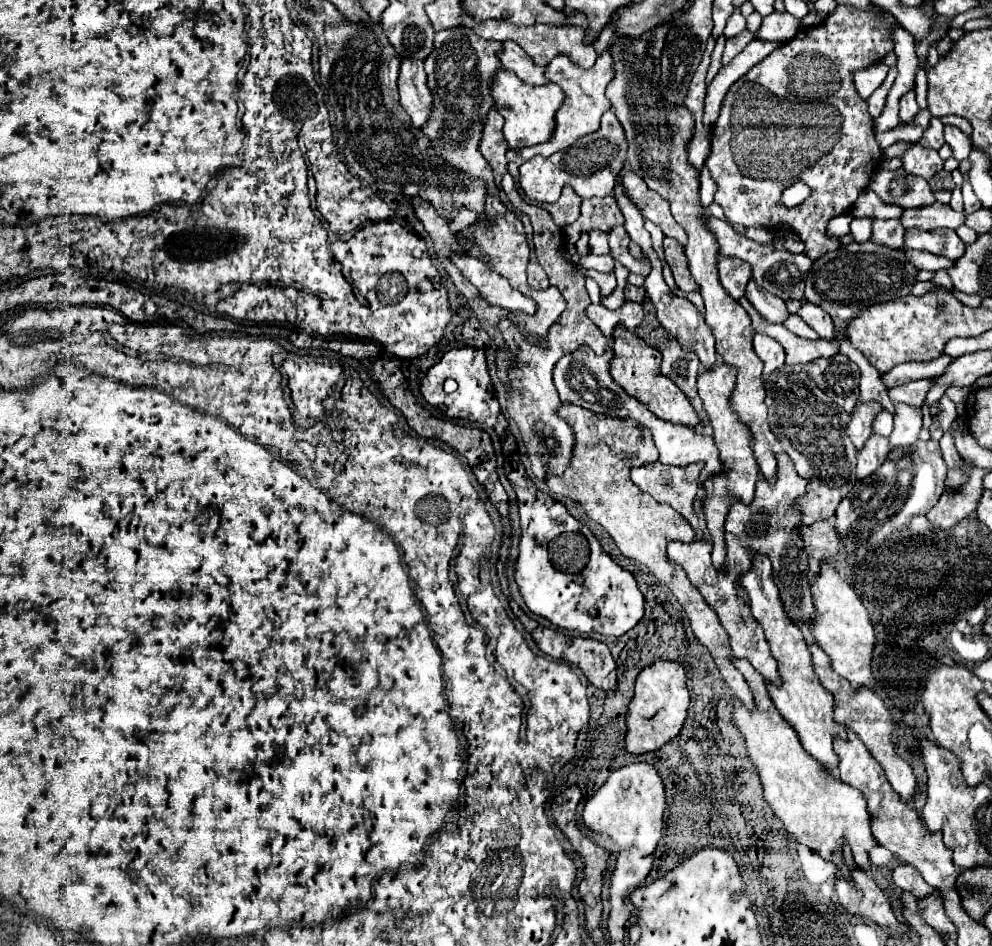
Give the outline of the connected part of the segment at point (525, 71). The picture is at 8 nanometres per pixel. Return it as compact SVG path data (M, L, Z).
M512 41L504 43L504 51L500 53L500 59L502 59L502 65L506 69L514 71L526 83L532 83L532 85L536 85L536 83L540 83L540 85L550 83L546 79L546 75L544 75L546 67L536 65L532 61L532 57L524 49L520 49L516 43L512 43Z

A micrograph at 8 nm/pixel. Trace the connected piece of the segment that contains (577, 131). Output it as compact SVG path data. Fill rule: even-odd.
M604 51L602 55L598 55L592 69L580 67L568 55L556 55L548 63L548 79L562 87L562 91L566 93L566 103L556 113L556 129L554 129L552 141L548 141L544 145L524 147L522 151L514 151L514 167L508 167L508 173L514 177L517 184L519 183L519 167L522 163L526 163L530 157L534 157L536 153L548 157L556 151L562 151L562 149L570 147L576 139L580 139L580 137L584 137L584 135L588 135L588 133L592 133L600 127L600 117L612 107L610 101L604 95L604 91L606 91L608 83L612 81L612 77L614 77L614 59L612 59L610 51Z

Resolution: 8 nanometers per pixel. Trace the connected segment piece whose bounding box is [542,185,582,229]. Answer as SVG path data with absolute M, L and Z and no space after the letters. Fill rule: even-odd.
M567 185L563 188L558 201L542 207L552 215L554 223L556 223L560 229L564 229L566 225L572 225L572 223L580 217L580 201L582 201L582 199Z

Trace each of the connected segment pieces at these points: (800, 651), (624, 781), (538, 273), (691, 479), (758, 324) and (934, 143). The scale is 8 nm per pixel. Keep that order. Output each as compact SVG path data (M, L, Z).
M762 555L754 557L752 571L742 577L742 587L750 595L752 615L764 627L764 635L766 635L766 641L770 645L772 657L778 661L778 673L782 677L782 685L780 687L768 685L770 699L774 701L780 715L796 731L804 751L808 755L812 755L830 775L836 775L836 767L838 767L840 759L836 757L832 743L836 737L846 739L846 727L836 723L832 717L834 697L830 691L826 691L822 687L822 683L820 683L820 679L812 667L810 651L808 651L808 645L802 637L802 631L784 613L784 607L782 607L782 601L778 595L778 587L774 585L774 579L772 579L772 567L770 567L770 561L766 557L762 557Z
M632 763L614 771L608 781L586 801L582 819L588 829L594 833L606 833L614 839L620 851L632 849L637 855L636 847L644 851L654 851L658 839L662 837L662 815L666 809L664 781L658 775L656 767L650 763Z
M530 255L530 263L528 263L528 285L532 289L546 289L548 287L548 277L544 273L544 269L538 265L536 255Z
M660 461L632 469L632 481L658 503L668 503L674 507L692 527L698 527L698 517L693 503L698 491L698 477L704 463L692 463L686 467L662 465Z
M740 297L738 303L746 309L746 313L752 319L752 327L756 333L764 333L775 339L786 351L786 363L796 365L796 363L810 363L812 359L818 357L832 357L839 353L838 341L826 341L818 339L811 341L788 333L788 329L783 324L769 324L758 311L752 307L752 303L746 297Z
M936 117L930 119L930 127L922 135L920 145L930 147L930 149L940 149L944 145L944 125L940 123L940 119L936 119Z

